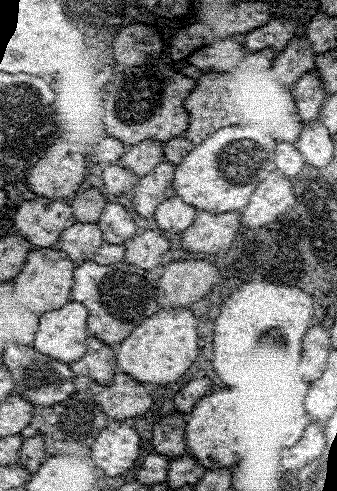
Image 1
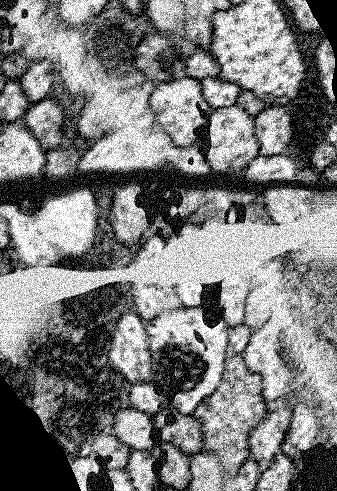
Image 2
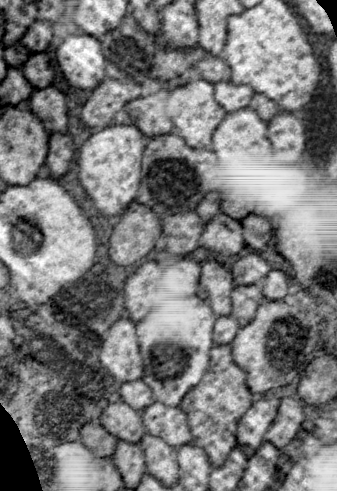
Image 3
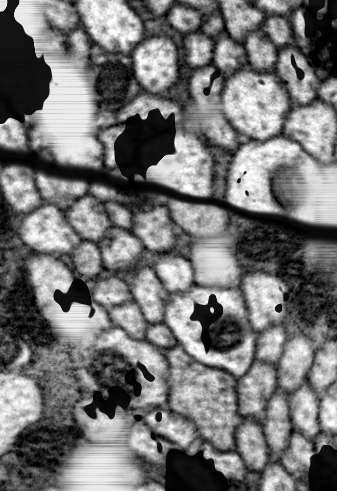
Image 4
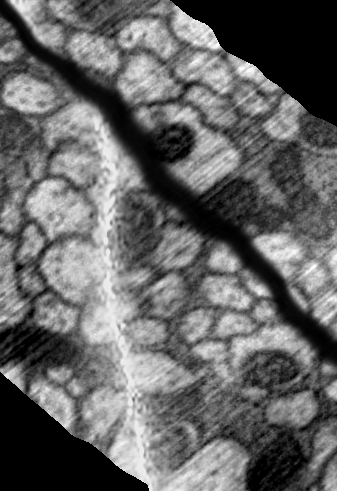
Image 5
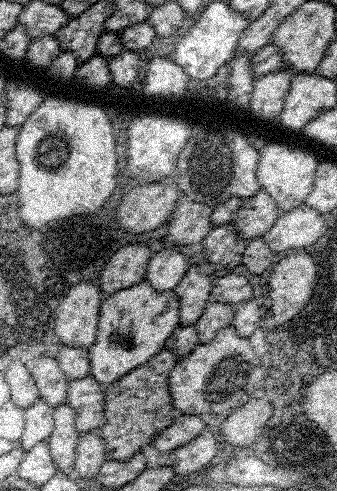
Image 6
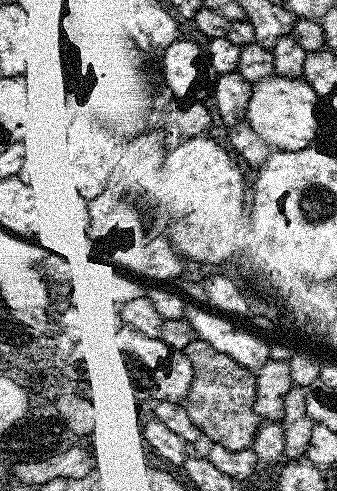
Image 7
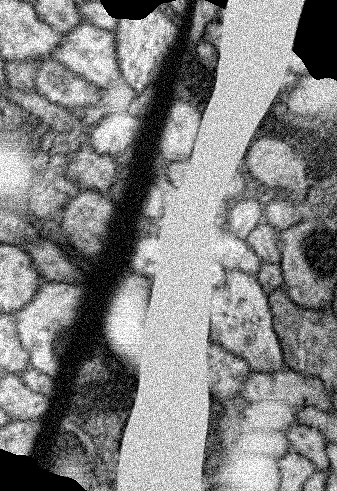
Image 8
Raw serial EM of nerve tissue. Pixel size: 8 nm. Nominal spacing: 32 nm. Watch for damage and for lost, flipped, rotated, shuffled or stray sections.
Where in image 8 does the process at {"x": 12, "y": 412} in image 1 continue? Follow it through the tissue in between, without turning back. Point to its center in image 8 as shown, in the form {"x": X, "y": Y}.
{"x": 59, "y": 83}

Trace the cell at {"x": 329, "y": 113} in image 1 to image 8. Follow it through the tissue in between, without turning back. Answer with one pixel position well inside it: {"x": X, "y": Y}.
{"x": 308, "y": 441}

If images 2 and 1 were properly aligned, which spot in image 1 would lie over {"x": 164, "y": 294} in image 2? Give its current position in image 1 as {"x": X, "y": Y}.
{"x": 207, "y": 223}

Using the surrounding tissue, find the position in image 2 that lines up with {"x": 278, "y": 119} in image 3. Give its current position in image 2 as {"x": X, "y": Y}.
{"x": 265, "y": 116}

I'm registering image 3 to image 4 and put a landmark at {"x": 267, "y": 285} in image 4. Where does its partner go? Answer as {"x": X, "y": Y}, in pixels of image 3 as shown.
{"x": 115, "y": 345}

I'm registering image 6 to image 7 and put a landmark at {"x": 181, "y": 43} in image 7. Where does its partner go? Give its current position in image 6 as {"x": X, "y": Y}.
{"x": 169, "y": 67}

